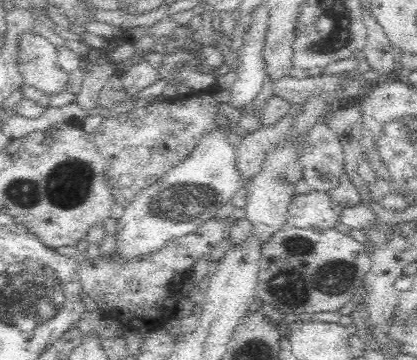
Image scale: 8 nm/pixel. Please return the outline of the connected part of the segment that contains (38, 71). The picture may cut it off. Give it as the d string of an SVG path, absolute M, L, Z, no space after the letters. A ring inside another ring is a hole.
M39 32L21 35L17 64L23 75L24 84L37 92L53 96L70 92L69 73L58 65L56 45Z

